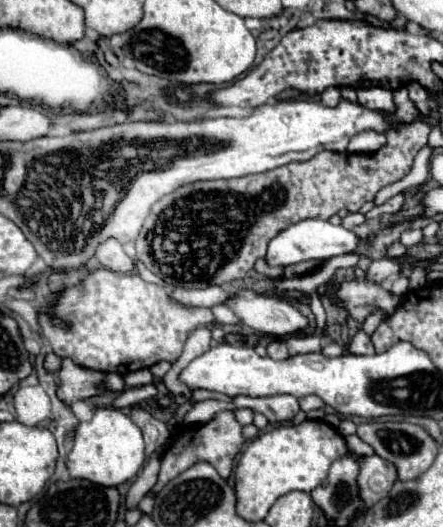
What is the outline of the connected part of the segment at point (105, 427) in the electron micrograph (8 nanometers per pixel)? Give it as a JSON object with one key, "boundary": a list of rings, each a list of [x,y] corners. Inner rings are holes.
{"boundary":[[[101,407],[93,413],[91,421],[79,423],[75,431],[73,449],[67,457],[67,469],[73,479],[87,479],[103,487],[119,487],[133,479],[145,461],[145,443],[141,429],[119,409]]]}

